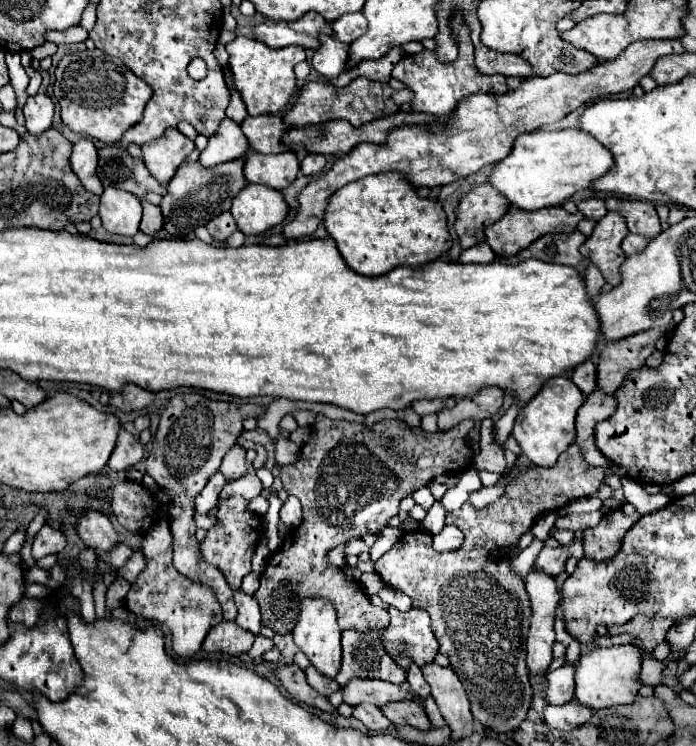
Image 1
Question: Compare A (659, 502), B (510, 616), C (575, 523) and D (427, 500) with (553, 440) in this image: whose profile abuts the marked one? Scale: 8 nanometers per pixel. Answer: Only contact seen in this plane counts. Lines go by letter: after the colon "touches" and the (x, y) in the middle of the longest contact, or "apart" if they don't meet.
A: apart
B: touches (556, 459)
C: apart
D: apart

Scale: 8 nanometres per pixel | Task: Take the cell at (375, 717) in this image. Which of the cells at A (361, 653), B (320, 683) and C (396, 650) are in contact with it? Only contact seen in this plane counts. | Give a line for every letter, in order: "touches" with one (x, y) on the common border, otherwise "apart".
A: apart
B: apart
C: apart

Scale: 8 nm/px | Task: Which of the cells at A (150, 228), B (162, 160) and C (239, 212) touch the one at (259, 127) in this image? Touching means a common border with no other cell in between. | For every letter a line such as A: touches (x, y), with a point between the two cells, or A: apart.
A: apart
B: apart
C: apart

